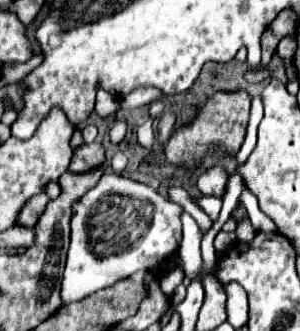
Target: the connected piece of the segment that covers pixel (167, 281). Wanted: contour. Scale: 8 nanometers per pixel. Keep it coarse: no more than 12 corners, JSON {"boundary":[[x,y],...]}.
{"boundary":[[182,266],[170,268],[160,278],[162,292],[168,296],[184,280]]}

